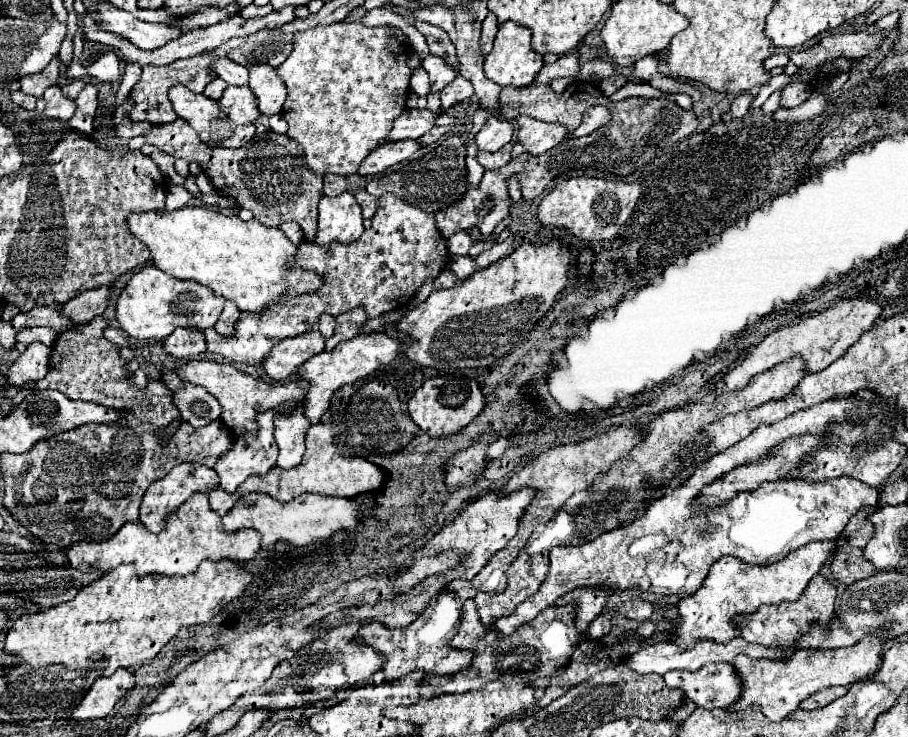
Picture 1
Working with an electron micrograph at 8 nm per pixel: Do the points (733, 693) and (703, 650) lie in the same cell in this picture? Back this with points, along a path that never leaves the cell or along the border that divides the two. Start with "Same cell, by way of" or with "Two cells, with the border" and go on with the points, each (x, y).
Two cells, with the border (663, 675), (672, 670), (684, 670), (695, 672), (711, 662), (731, 662)

